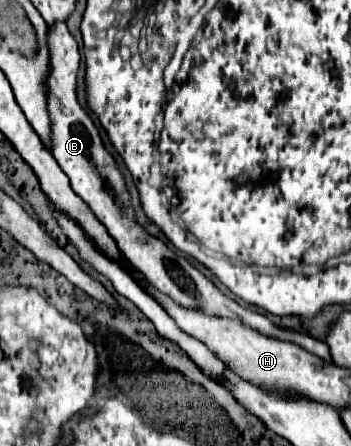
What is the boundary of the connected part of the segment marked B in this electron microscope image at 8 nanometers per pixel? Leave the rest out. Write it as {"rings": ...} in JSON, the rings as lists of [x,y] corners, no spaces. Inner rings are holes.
{"rings":[[[57,23],[55,27],[49,27],[47,45],[49,45],[51,71],[45,77],[45,87],[47,87],[47,113],[51,115],[51,153],[53,153],[55,161],[59,163],[59,167],[63,169],[63,173],[69,177],[71,189],[91,207],[95,217],[107,227],[109,235],[117,241],[119,249],[133,263],[133,267],[139,269],[145,275],[145,279],[149,279],[155,285],[155,289],[163,291],[171,299],[175,299],[175,303],[179,303],[181,307],[199,309],[205,315],[241,321],[243,325],[259,331],[261,335],[295,343],[295,345],[303,347],[305,351],[321,357],[323,361],[333,363],[331,353],[327,351],[327,343],[321,343],[305,333],[279,329],[265,315],[261,315],[253,309],[243,309],[231,297],[223,295],[185,257],[179,257],[173,251],[169,251],[169,247],[163,241],[149,235],[147,229],[135,221],[123,175],[119,175],[115,159],[103,149],[99,131],[93,125],[91,117],[77,103],[75,79],[77,79],[77,71],[79,71],[79,49],[65,23]]]}

